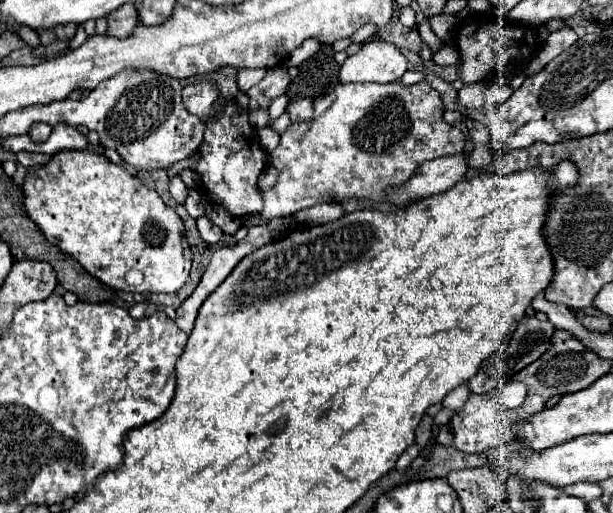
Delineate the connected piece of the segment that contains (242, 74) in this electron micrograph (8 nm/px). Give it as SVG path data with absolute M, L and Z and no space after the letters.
M243 69L239 71L239 77L237 77L237 85L239 85L239 91L247 93L253 85L257 85L263 77L265 77L265 69Z

